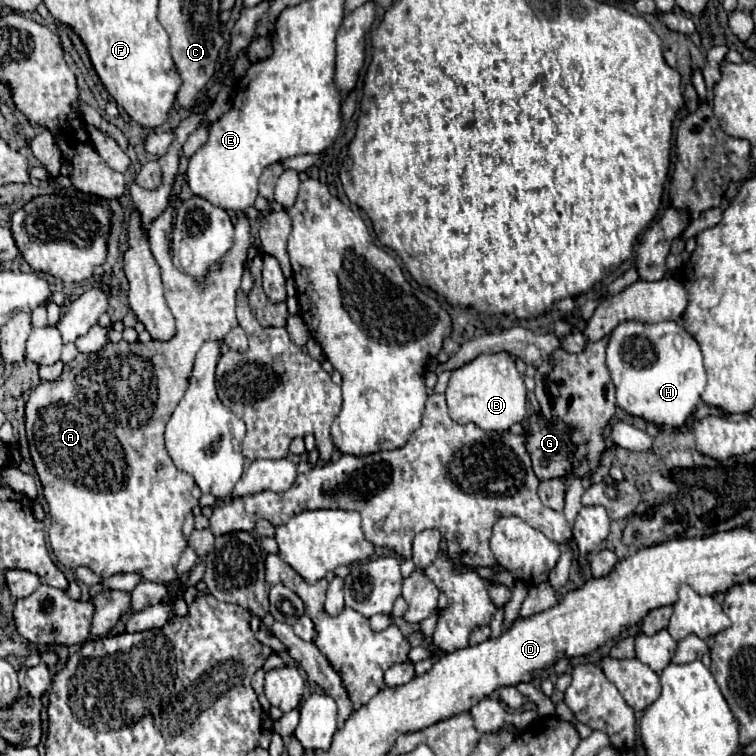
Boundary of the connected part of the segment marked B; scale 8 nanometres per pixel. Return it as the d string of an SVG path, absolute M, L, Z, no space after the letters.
M506 352L480 354L472 362L452 370L448 388L444 392L450 418L458 424L474 422L482 430L504 432L514 422L526 420L526 386L516 370L514 358Z

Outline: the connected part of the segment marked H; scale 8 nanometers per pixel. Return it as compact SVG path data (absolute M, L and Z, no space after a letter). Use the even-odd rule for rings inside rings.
M670 320L670 322L658 322L658 324L638 324L638 322L622 322L622 324L618 324L614 330L612 330L612 334L610 334L610 340L608 340L608 346L606 346L606 366L608 366L608 370L610 370L610 378L612 378L612 382L614 382L614 386L616 386L616 402L618 402L618 406L622 408L622 410L626 410L628 414L632 414L632 416L636 416L636 418L642 418L642 420L646 420L646 422L654 422L654 424L666 424L666 426L682 426L684 422L686 422L686 418L694 412L694 408L698 406L698 402L700 402L700 394L704 392L704 386L706 386L706 370L704 370L704 366L702 366L702 354L700 354L700 346L696 344L696 340L682 328L682 324L678 324L678 322L674 322L674 320ZM648 332L648 340L650 340L650 344L652 344L652 348L654 348L654 362L652 362L652 368L636 368L636 366L632 366L634 362L630 362L630 356L628 356L628 360L624 358L624 342L626 340L630 340L630 338L634 338L634 336L644 336Z

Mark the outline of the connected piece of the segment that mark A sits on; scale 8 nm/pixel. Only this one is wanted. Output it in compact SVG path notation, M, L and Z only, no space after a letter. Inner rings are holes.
M168 206L154 222L148 232L152 256L156 258L164 284L166 304L176 320L176 336L172 340L150 340L150 342L108 342L100 352L78 354L70 364L64 364L62 374L56 380L40 382L26 406L26 436L30 444L30 456L38 478L44 488L52 524L48 538L58 562L70 570L88 566L100 578L110 578L122 572L138 572L144 580L156 584L176 582L178 560L190 544L198 558L204 558L214 548L214 534L210 528L202 532L194 530L190 542L182 536L182 524L186 512L190 512L198 500L192 498L190 490L194 478L178 470L164 446L164 426L170 420L176 404L188 388L192 374L194 356L206 340L222 340L234 326L236 320L236 290L244 272L244 258L250 246L250 224L248 218L238 218L234 226L234 244L224 254L224 260L208 272L208 280L200 284L194 276L178 270L170 256L170 232L172 232L174 208Z

